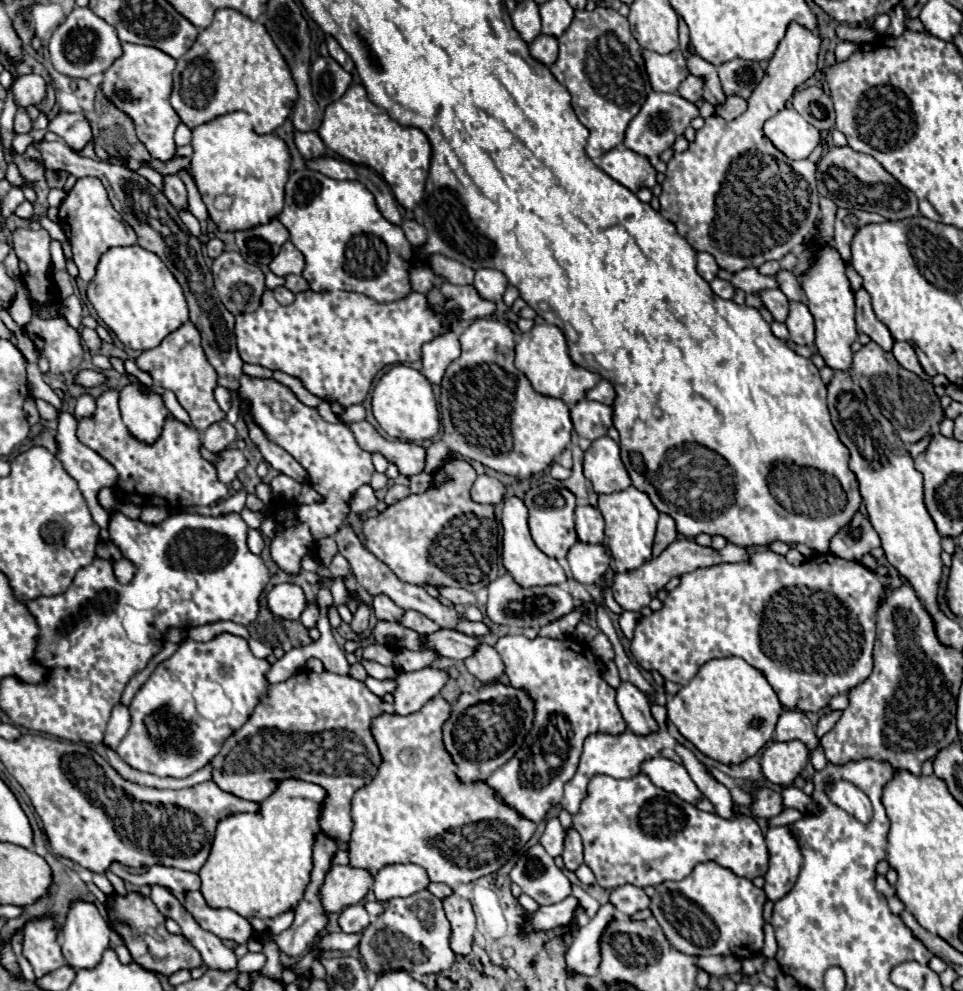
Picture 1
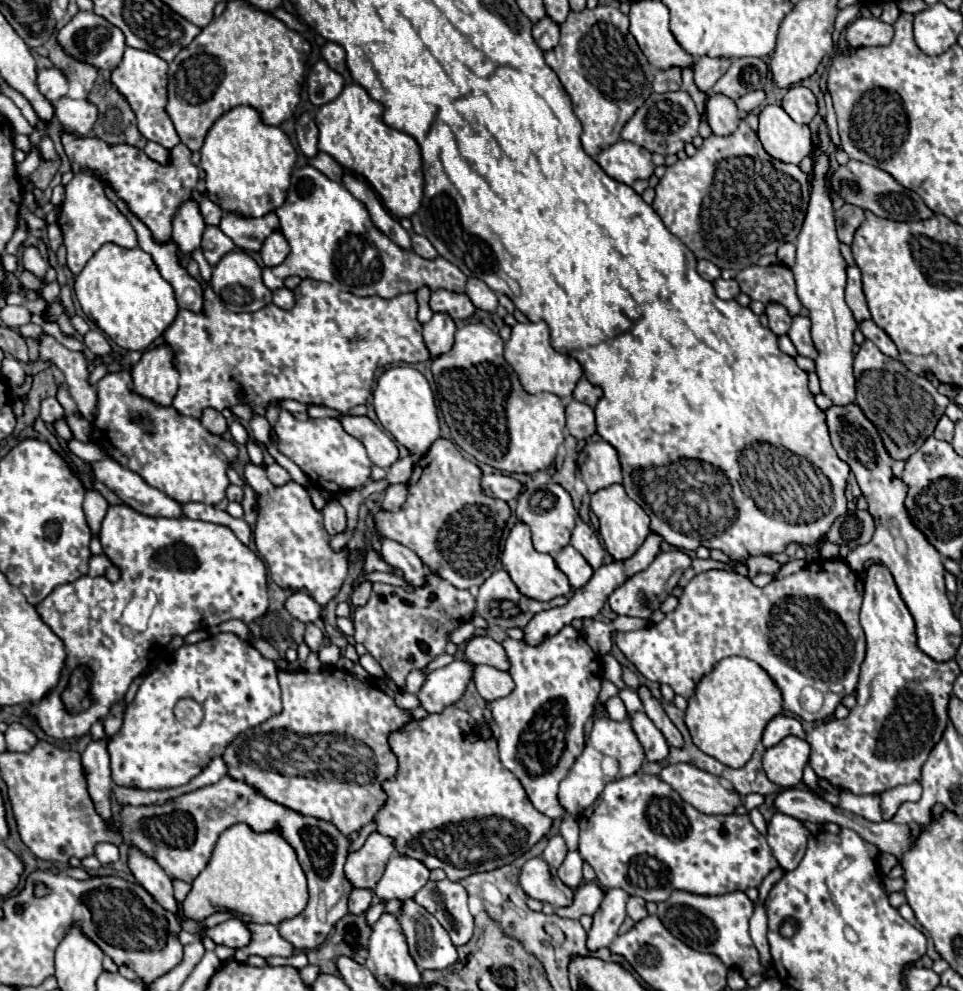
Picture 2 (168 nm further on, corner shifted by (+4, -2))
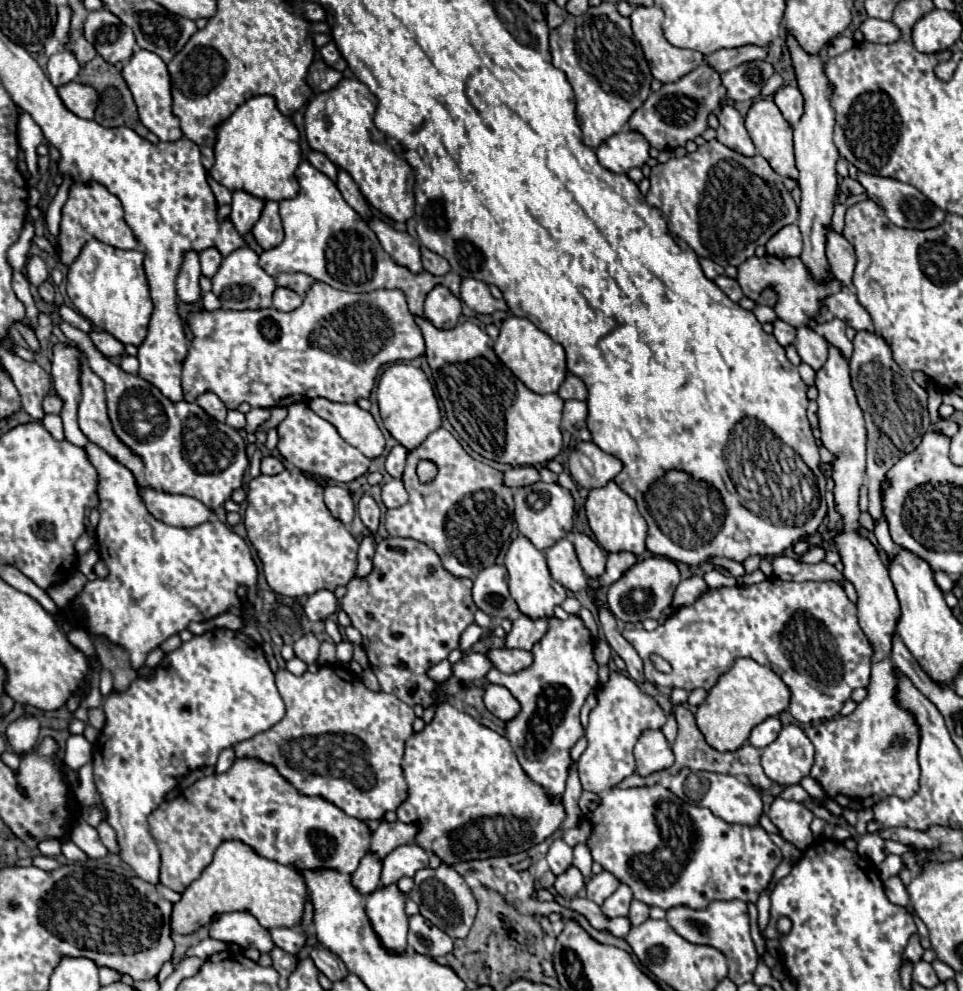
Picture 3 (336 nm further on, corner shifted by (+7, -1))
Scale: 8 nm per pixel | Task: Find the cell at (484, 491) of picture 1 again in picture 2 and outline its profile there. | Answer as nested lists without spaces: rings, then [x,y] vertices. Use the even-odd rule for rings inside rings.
[[[504,474],[482,476],[482,490],[492,498],[500,498],[500,500],[508,502],[520,494],[520,488],[522,488],[520,482],[516,482],[510,476],[504,476]]]

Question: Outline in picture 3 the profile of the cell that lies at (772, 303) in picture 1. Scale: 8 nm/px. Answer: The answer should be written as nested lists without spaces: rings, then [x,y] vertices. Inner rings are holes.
[[[777,319],[777,321],[773,323],[773,327],[775,327],[773,335],[775,335],[775,339],[777,339],[783,347],[793,345],[793,341],[795,341],[795,333],[797,333],[795,327],[791,327],[789,323],[785,323],[785,321],[781,321],[781,319]]]

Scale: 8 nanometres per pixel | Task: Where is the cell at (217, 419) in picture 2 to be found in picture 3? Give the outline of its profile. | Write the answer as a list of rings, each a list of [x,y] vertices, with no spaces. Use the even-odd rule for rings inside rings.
[[[203,393],[197,397],[197,405],[201,405],[201,409],[205,409],[213,419],[217,421],[225,421],[225,415],[227,415],[227,407],[223,405],[223,401],[213,395],[213,393]]]

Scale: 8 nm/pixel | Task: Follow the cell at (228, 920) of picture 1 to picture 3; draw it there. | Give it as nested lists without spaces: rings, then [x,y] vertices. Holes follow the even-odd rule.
[[[223,913],[219,921],[211,923],[209,931],[213,939],[235,943],[243,949],[253,947],[261,953],[269,953],[275,947],[269,929],[261,927],[259,921],[249,913]]]

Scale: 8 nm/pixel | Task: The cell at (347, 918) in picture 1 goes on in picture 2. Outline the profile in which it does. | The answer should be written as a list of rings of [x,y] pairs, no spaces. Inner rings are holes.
[[[352,890],[350,900],[348,900],[348,912],[352,916],[360,916],[368,910],[372,902],[372,892],[370,890]]]

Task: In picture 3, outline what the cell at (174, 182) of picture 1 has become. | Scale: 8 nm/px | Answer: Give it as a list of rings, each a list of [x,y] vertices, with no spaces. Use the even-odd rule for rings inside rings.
[[[185,253],[185,261],[181,267],[181,273],[177,277],[177,293],[183,303],[197,303],[201,299],[201,287],[199,287],[199,257],[195,253]]]

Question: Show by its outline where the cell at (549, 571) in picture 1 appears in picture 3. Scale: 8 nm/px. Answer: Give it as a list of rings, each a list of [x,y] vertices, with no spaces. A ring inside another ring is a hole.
[[[519,535],[505,555],[505,567],[509,571],[509,591],[519,605],[519,611],[529,619],[551,619],[553,609],[565,601],[567,589],[551,577],[545,563],[545,555],[539,549],[535,549],[527,537]]]

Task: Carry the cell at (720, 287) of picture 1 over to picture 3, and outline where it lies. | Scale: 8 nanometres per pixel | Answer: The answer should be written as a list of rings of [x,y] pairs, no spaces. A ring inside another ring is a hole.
[[[721,275],[721,277],[715,279],[715,285],[717,285],[731,301],[735,301],[735,303],[743,297],[743,291],[741,291],[741,287],[739,287],[739,283],[737,283],[735,279],[729,279],[729,277]]]

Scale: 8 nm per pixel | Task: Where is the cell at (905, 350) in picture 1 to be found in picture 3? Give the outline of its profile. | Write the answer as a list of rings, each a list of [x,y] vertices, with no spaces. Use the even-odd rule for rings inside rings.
[[[753,255],[745,263],[741,263],[737,269],[739,269],[737,281],[739,281],[743,293],[753,301],[757,301],[757,297],[761,295],[761,289],[765,289],[769,285],[775,287],[779,299],[773,309],[781,321],[785,321],[793,327],[809,327],[811,321],[827,323],[833,317],[837,317],[837,319],[843,319],[847,325],[851,325],[857,331],[861,331],[861,329],[873,331],[871,317],[857,301],[855,289],[843,287],[835,277],[817,281],[799,257],[781,259],[781,257],[773,257],[773,255],[763,255],[763,257]]]

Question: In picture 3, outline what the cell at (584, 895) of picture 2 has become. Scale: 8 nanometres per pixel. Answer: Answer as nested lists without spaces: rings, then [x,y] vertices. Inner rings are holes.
[[[601,871],[599,875],[593,875],[591,881],[587,883],[587,897],[591,901],[595,901],[597,905],[601,905],[609,895],[613,895],[613,891],[619,887],[619,881],[613,873],[609,871]]]

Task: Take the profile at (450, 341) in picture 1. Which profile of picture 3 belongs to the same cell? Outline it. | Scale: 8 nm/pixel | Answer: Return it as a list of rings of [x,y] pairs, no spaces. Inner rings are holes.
[[[437,285],[425,299],[425,317],[439,329],[451,329],[459,323],[461,299],[445,285]]]

